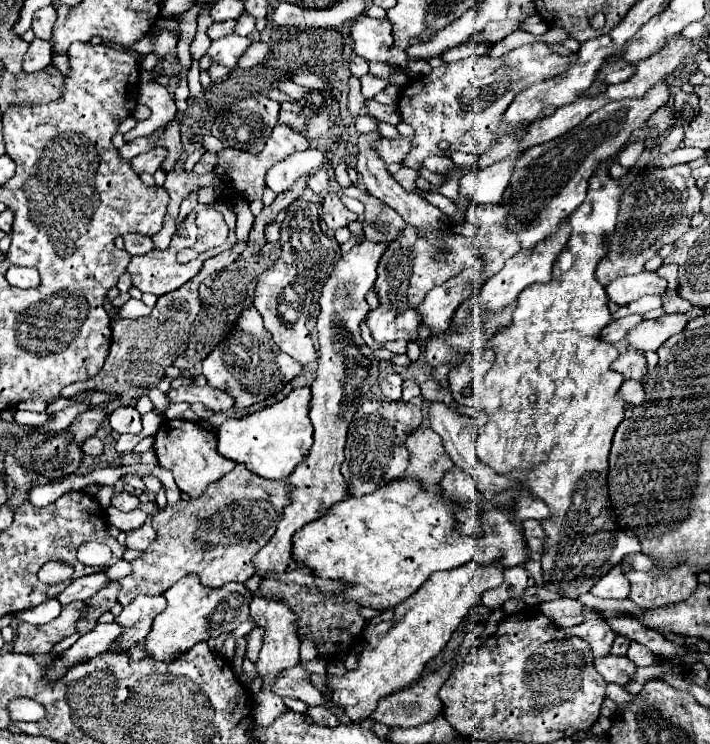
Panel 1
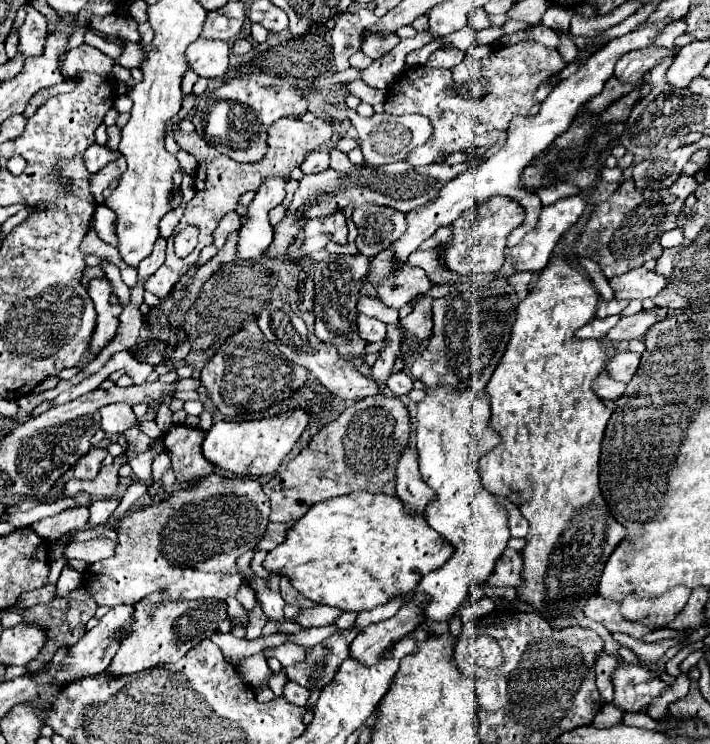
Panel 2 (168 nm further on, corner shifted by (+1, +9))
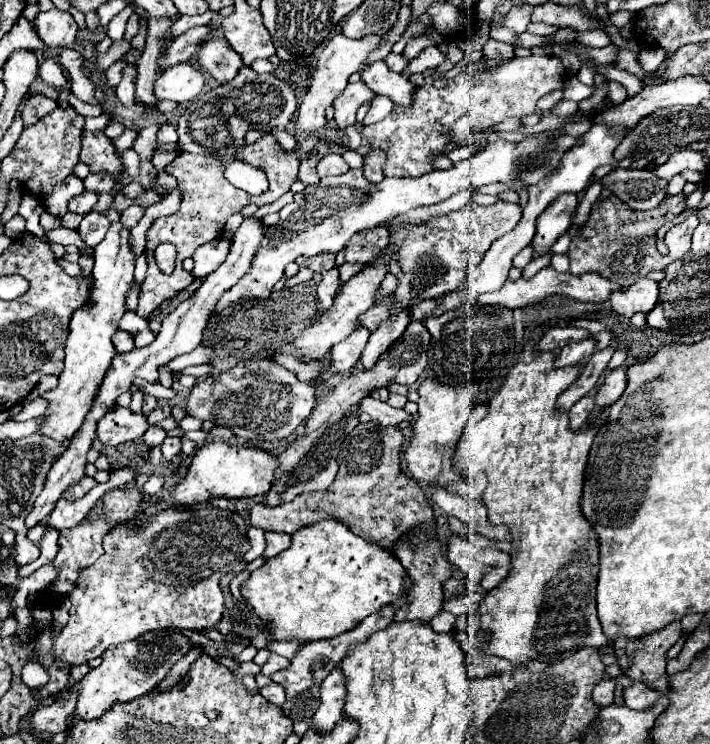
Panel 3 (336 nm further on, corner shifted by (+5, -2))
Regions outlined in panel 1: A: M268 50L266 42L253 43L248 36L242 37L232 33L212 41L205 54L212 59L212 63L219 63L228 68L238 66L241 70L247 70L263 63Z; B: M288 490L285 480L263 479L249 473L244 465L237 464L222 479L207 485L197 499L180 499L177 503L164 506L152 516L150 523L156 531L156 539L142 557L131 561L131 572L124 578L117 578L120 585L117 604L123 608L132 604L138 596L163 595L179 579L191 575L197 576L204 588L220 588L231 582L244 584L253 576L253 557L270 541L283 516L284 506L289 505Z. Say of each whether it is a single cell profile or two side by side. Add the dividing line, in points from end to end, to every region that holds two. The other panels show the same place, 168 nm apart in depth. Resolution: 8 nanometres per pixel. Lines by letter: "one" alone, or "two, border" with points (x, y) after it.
A: two, border (251, 42), (236, 61), (237, 65)
B: one

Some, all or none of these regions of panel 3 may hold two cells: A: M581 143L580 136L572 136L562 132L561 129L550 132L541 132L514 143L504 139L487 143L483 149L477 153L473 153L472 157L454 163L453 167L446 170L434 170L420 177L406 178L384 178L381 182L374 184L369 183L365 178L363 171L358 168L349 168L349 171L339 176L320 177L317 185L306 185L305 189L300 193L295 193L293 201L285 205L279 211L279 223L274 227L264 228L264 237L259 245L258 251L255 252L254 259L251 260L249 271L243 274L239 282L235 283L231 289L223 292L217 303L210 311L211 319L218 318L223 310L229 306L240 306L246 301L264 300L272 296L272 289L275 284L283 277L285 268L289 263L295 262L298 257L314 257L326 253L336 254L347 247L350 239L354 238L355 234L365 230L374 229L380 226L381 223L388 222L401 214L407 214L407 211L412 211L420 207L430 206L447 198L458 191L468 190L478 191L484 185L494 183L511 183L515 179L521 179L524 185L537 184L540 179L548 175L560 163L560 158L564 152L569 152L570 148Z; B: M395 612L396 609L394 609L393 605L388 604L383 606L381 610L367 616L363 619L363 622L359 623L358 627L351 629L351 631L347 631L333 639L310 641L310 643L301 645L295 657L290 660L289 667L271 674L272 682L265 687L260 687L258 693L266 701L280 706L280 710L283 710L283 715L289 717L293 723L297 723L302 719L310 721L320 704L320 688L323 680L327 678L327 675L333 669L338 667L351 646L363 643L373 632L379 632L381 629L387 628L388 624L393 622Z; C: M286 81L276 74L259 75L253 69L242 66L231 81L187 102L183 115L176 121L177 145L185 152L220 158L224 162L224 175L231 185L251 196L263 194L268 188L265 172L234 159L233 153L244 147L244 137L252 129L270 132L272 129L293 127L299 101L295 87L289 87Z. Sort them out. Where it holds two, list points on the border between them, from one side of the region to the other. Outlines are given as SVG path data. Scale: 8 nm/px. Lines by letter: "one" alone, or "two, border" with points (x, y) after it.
A: one
B: two, border (272, 682), (277, 682), (284, 688), (285, 698), (280, 706)
C: one

